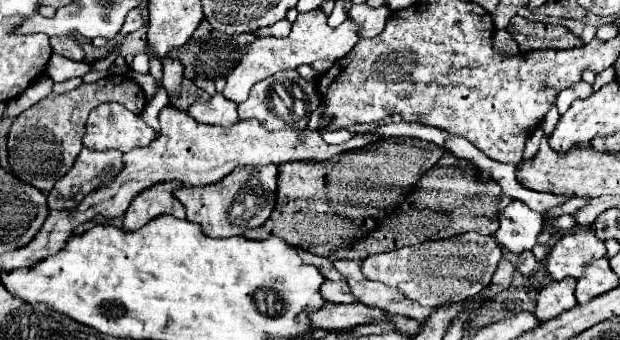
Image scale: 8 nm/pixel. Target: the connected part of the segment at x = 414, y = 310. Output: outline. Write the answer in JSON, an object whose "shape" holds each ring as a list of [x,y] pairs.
{"shape":[[[334,261],[336,271],[344,273],[348,279],[348,285],[352,289],[352,293],[370,307],[380,307],[384,311],[390,313],[398,313],[398,315],[410,315],[412,319],[418,319],[420,323],[428,321],[432,317],[432,313],[436,311],[434,307],[422,307],[418,303],[414,303],[412,299],[408,299],[402,291],[388,287],[384,283],[372,281],[362,273],[362,261]]]}

